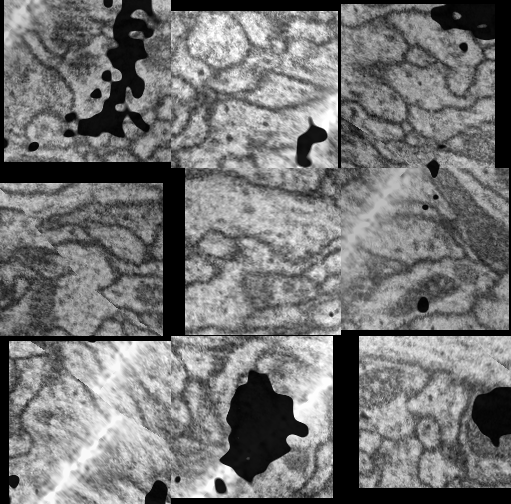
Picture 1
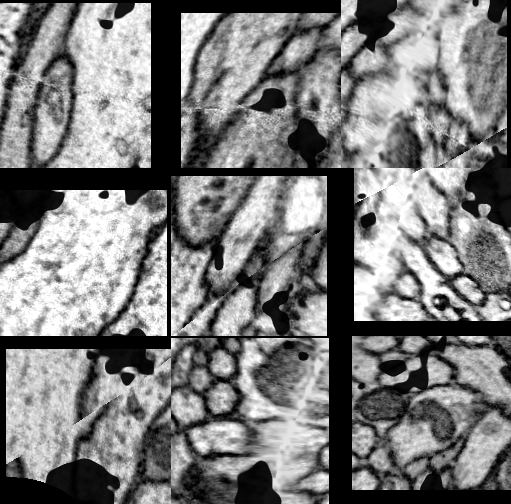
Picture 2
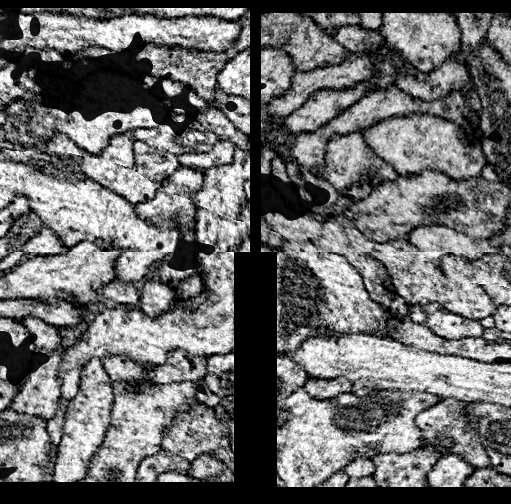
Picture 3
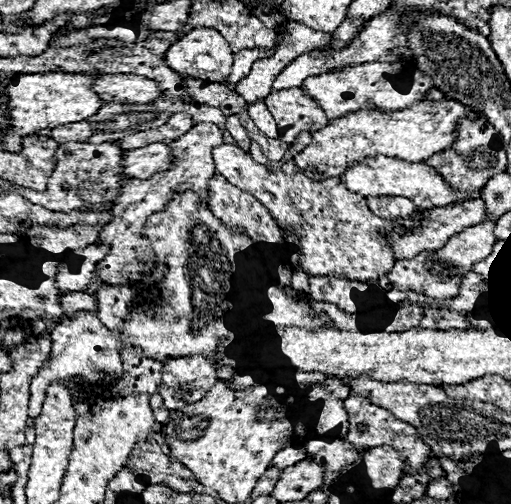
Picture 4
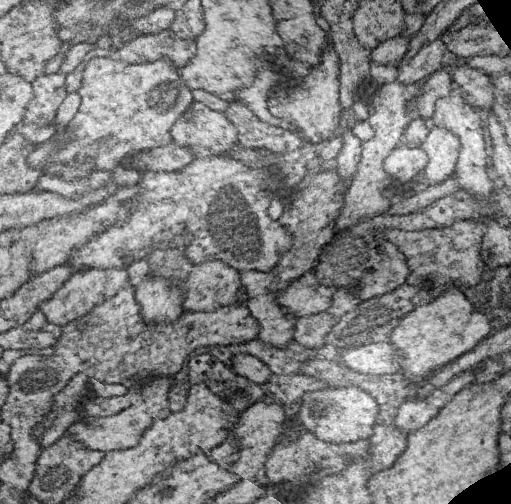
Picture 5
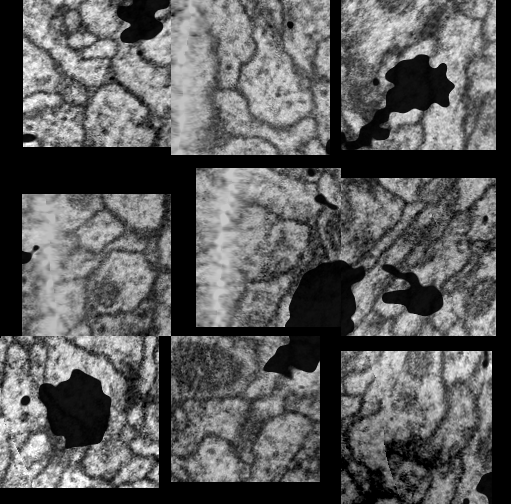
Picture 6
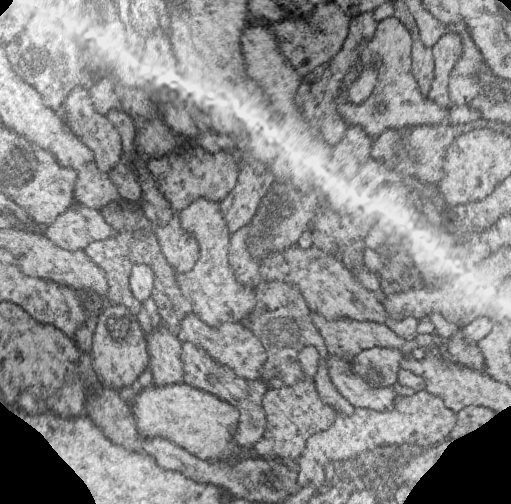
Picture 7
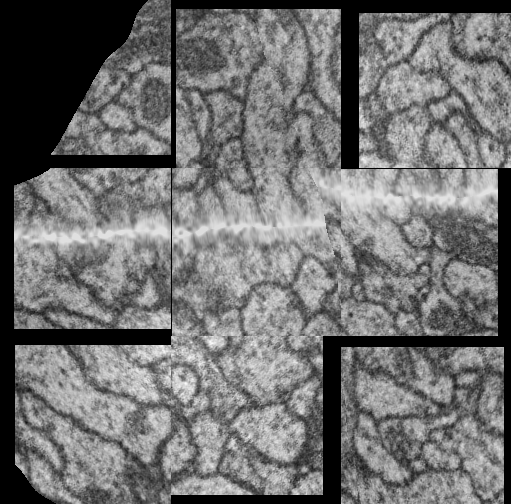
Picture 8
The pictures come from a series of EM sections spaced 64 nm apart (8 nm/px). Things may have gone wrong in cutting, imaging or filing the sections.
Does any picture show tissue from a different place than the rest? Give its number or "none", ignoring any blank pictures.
2

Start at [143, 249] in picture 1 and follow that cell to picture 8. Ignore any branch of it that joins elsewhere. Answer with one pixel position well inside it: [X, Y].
[211, 436]

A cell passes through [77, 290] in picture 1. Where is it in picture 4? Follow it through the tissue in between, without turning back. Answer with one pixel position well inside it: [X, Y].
[40, 102]

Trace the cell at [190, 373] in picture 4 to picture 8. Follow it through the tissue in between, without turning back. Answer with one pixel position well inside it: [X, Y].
[418, 231]

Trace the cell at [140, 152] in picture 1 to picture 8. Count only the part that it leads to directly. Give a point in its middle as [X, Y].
[399, 85]

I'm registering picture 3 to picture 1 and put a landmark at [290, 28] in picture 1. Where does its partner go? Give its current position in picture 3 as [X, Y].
[338, 38]

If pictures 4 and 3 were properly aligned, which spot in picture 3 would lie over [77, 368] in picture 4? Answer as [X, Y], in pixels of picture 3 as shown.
[118, 356]

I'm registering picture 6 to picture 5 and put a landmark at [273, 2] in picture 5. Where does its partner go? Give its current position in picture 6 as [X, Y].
[91, 350]

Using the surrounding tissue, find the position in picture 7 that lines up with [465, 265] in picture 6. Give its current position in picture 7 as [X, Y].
[129, 20]

